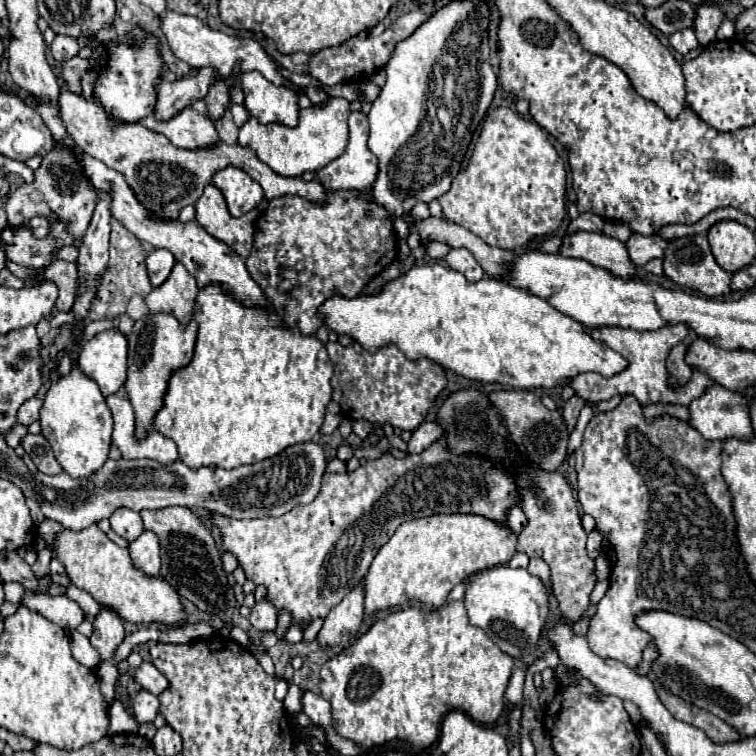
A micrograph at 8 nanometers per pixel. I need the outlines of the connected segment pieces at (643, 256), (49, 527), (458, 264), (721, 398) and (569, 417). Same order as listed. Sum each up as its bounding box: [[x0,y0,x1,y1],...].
[[626,233,668,267],[38,519,62,547],[446,247,484,281],[688,385,752,439],[562,397,584,432]]

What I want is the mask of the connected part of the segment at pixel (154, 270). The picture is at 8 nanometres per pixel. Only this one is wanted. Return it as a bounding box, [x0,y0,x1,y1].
[146,249,174,287]

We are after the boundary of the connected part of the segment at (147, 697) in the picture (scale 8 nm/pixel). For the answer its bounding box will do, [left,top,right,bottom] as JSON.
[132,689,158,725]

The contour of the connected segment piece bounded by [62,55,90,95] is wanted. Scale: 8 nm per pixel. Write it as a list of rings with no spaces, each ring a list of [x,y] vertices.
[[[74,57],[74,59],[68,59],[64,61],[64,69],[62,69],[62,77],[66,81],[66,89],[74,91],[80,95],[80,77],[82,73],[90,71],[90,63],[88,59],[82,59],[82,57]]]

